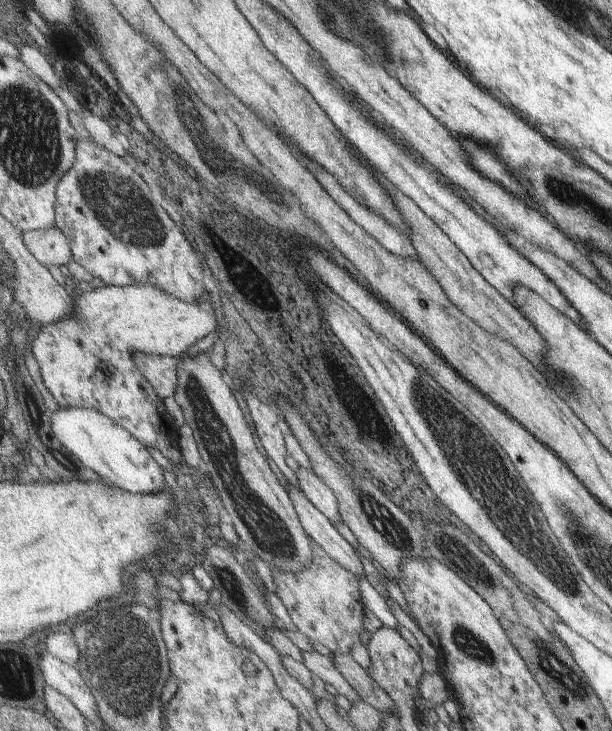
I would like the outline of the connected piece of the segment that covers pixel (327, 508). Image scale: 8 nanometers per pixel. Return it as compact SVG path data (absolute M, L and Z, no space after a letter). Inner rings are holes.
M303 467L298 471L298 477L300 482L302 482L301 488L304 490L304 493L316 504L317 508L322 510L323 514L326 514L334 524L344 522L338 496L336 496L334 490L328 486L324 479L317 476L316 472Z

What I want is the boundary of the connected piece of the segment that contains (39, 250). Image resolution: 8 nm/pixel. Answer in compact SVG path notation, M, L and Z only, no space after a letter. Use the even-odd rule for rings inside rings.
M52 228L52 231L48 230L41 232L30 232L28 235L29 243L32 247L32 252L43 264L50 264L50 266L67 266L72 260L75 260L75 255L72 249L72 244L68 239L68 236L59 228Z

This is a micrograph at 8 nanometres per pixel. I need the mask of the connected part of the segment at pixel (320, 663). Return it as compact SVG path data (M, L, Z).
M315 650L312 652L303 651L302 657L304 664L310 668L312 673L320 676L324 682L332 685L340 695L348 698L351 704L362 700L360 694L358 694L358 690L352 688L352 684L348 682L348 678L346 678L346 676L342 674L342 670L336 666L335 660Z

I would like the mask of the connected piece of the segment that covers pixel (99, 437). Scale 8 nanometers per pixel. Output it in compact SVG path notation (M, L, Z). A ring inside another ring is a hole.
M62 409L53 417L61 441L85 466L105 481L138 494L156 494L166 488L166 476L160 462L130 430L96 409Z

